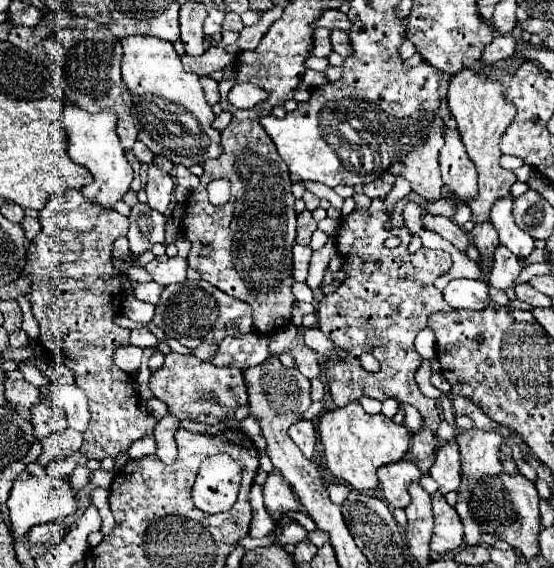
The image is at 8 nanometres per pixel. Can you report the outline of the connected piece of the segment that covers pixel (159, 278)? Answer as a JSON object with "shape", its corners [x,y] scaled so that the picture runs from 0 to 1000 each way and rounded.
{"shape":[[[307,452],[300,463],[292,460],[271,460],[264,467],[264,477],[274,484],[274,491],[289,502],[310,502],[310,498],[325,498],[336,495],[336,474],[339,463],[329,452]]]}

